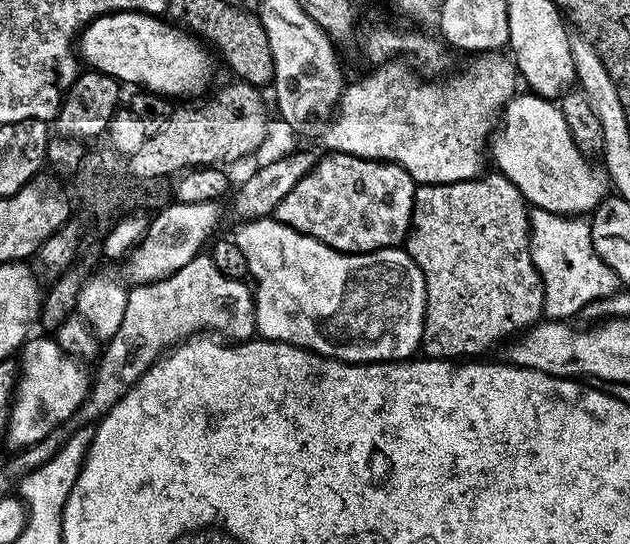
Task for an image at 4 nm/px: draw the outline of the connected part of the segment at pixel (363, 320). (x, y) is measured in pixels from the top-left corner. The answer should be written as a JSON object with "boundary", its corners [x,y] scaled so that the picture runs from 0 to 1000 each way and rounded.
{"boundary":[[[437,401],[392,404],[375,415],[367,438],[379,460],[386,460],[405,524],[402,561],[413,623],[465,632],[502,654],[522,654],[551,669],[646,662],[667,642],[675,597],[675,513],[641,454],[603,456],[594,463],[533,463],[525,452],[470,426]]]}

